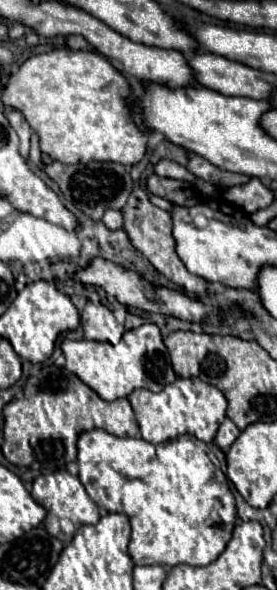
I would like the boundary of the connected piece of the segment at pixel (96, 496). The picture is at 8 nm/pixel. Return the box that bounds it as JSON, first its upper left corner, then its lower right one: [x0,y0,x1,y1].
[77,430,237,566]

